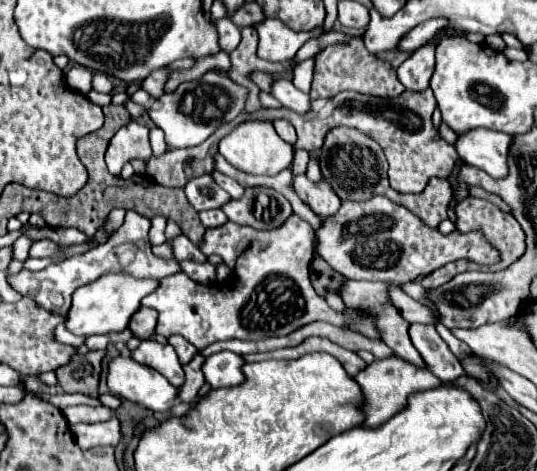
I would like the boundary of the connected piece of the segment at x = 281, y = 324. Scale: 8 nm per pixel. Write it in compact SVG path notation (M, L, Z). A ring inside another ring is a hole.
M295 213L291 219L287 219L287 225L281 225L279 229L273 229L271 233L263 233L251 227L243 227L237 223L227 221L221 227L207 229L203 239L203 253L215 253L223 259L225 265L229 265L235 273L233 281L229 283L229 289L221 291L221 285L201 285L191 281L183 273L175 273L169 277L163 277L159 281L159 287L143 297L141 305L153 307L159 311L159 321L155 327L155 333L163 337L181 335L189 343L193 343L199 351L215 341L227 341L227 339L241 339L241 341L259 341L267 337L283 337L293 333L295 329L311 323L311 321L327 321L333 325L345 325L345 315L335 313L323 297L319 297L309 281L309 263L313 253L313 227L305 223Z

